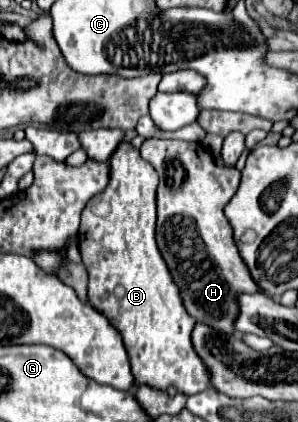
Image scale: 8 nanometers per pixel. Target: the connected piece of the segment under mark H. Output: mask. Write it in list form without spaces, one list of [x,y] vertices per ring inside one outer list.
[[[146,139],[140,155],[160,175],[156,243],[180,289],[184,309],[196,323],[232,335],[240,313],[238,297],[242,293],[262,293],[240,257],[232,225],[222,211],[238,189],[240,171],[236,167],[218,167],[202,143]]]

